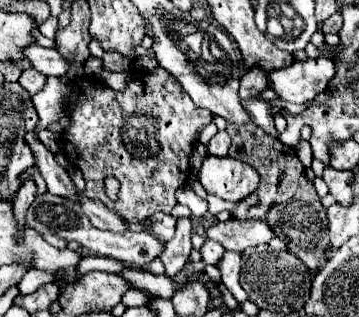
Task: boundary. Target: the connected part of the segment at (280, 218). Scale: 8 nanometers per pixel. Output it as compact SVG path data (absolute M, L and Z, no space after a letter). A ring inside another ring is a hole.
M226 121L226 131L232 137L232 145L228 155L232 159L240 159L254 167L260 175L260 187L240 203L236 203L230 213L234 219L258 219L264 221L278 239L282 239L292 255L296 255L310 271L318 271L330 259L330 235L328 235L328 215L320 203L320 197L306 177L306 171L296 159L292 147L274 139L260 127L252 123L236 123ZM270 191L270 197L266 197Z

